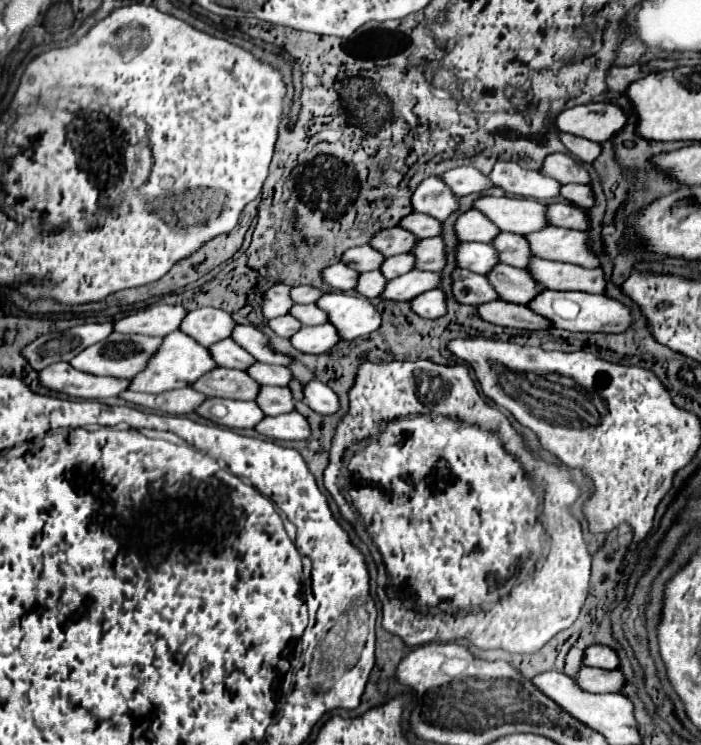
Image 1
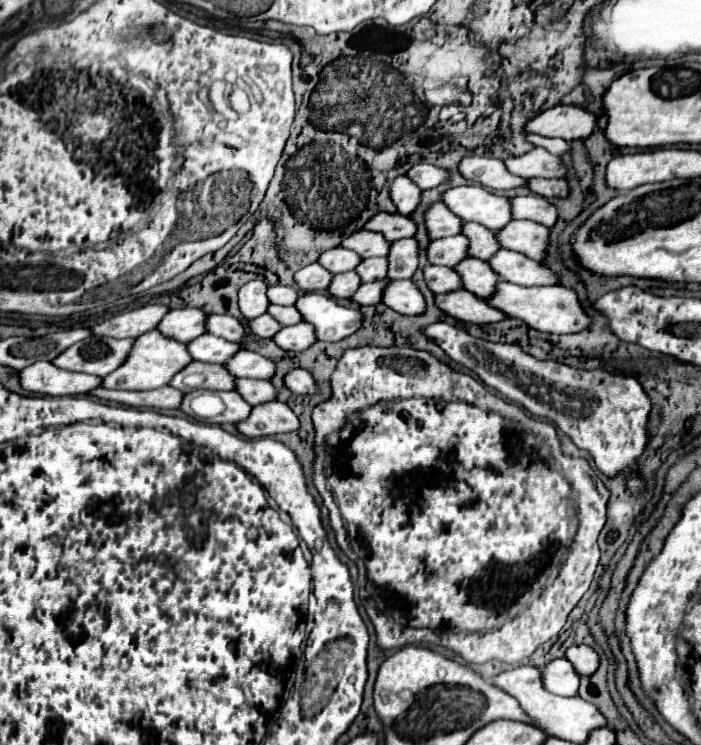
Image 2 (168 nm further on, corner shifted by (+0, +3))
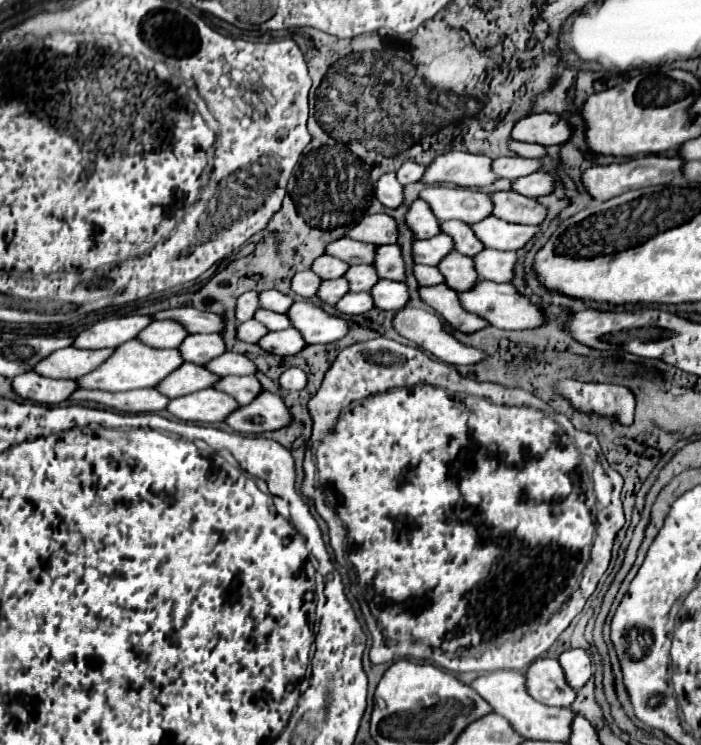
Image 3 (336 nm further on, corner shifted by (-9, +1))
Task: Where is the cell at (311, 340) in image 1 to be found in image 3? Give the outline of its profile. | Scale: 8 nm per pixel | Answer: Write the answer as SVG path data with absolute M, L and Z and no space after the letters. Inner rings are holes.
M288 328L288 330L282 330L282 332L270 332L258 344L264 350L268 350L272 354L278 354L278 356L298 354L306 346L304 336L296 328Z

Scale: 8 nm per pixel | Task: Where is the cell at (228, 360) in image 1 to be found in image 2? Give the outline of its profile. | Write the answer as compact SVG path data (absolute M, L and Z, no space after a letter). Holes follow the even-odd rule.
M203 334L203 336L197 336L195 340L187 342L187 350L191 352L193 360L223 364L239 350L239 344L227 342L223 338L211 336L211 334Z

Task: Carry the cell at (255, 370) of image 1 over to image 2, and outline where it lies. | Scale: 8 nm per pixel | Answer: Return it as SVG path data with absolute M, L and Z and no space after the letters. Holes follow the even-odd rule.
M239 350L231 360L223 364L227 372L237 378L261 378L269 380L275 372L275 364L251 350Z

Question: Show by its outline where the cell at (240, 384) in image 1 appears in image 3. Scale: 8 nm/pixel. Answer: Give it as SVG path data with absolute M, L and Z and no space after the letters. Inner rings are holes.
M184 362L176 372L172 372L156 390L166 394L168 398L180 398L204 388L214 388L214 384L220 380L218 374L212 374L204 366L196 366L192 362Z

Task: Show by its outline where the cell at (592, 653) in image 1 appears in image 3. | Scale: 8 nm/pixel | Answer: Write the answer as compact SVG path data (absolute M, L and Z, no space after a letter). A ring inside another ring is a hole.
M582 648L578 650L566 650L564 654L560 654L558 658L564 674L566 674L566 680L572 688L582 688L590 678L592 678L592 660L590 660L590 654Z

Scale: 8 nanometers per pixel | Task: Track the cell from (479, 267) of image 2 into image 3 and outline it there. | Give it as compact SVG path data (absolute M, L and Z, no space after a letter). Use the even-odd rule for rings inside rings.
M452 252L448 254L448 258L444 258L440 264L438 264L438 270L444 274L444 282L462 292L462 290L472 290L470 286L476 284L480 280L480 276L476 274L476 266L472 262L472 258L460 254L460 252Z

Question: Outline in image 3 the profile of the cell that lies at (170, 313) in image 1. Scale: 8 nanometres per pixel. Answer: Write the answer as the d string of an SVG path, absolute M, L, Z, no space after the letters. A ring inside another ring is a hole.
M124 316L124 318L106 318L88 330L80 332L74 340L76 348L116 348L128 340L134 340L148 324L152 316Z

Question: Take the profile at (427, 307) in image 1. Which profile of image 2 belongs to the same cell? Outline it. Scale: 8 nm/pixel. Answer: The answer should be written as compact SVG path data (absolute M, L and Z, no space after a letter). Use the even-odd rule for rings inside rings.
M387 280L381 302L407 316L419 316L425 310L425 300L411 280Z

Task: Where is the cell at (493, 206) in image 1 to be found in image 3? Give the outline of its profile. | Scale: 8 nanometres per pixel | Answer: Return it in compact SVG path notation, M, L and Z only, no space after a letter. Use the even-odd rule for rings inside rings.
M432 186L422 190L420 198L430 204L440 222L462 220L468 224L476 224L492 216L492 196L472 188Z

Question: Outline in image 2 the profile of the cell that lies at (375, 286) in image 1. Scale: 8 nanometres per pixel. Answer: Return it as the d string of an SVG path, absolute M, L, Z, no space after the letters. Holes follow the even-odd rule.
M343 272L343 274L335 274L327 292L333 298L351 298L355 288L359 288L359 276L355 276L355 272Z

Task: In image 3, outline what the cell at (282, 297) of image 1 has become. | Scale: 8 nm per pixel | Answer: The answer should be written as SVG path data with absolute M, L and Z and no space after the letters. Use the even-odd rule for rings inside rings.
M244 292L244 294L238 298L238 306L236 306L236 318L238 318L238 322L250 320L252 314L256 314L258 308L260 308L258 292Z

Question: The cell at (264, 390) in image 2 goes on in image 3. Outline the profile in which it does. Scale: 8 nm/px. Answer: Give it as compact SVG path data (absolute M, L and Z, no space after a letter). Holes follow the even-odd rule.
M224 376L214 388L234 396L240 404L248 404L252 398L256 398L256 394L260 394L262 384L256 376Z

